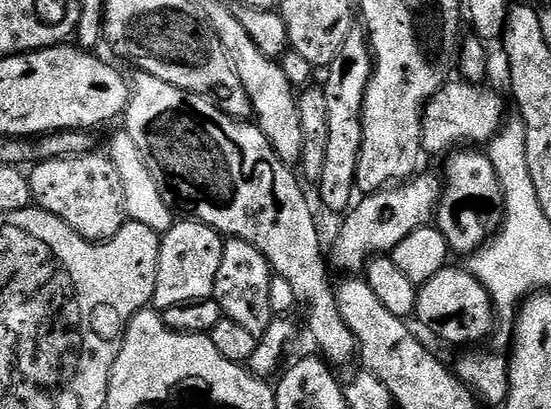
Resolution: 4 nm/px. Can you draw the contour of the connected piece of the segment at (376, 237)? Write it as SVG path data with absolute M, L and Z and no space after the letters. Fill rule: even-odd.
M423 173L395 187L385 187L376 193L361 196L347 210L332 249L330 245L330 261L335 268L337 265L338 268L345 269L345 274L348 275L359 274L371 258L391 254L392 249L398 247L402 239L406 239L406 235L418 231L435 218L436 206L440 203L442 181L437 174L436 178L432 173Z

